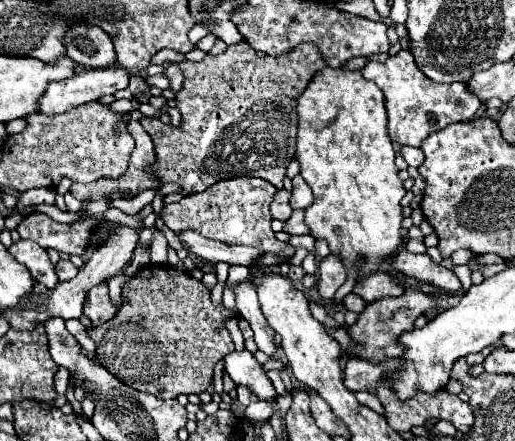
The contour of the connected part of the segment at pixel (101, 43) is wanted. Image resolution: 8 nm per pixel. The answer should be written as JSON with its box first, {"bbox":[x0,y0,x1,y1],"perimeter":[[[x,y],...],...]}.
{"bbox":[64,22,116,68],"perimeter":[[[80,22],[70,26],[64,36],[66,56],[84,68],[110,68],[116,62],[116,52],[110,36],[92,24]]]}

